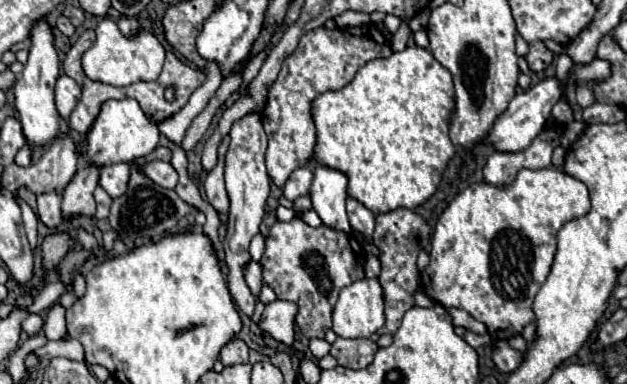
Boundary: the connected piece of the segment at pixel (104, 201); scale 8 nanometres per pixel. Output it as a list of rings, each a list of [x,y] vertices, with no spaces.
[[[98,185],[96,191],[94,191],[94,197],[96,197],[96,203],[98,203],[98,211],[96,211],[96,217],[98,219],[106,219],[108,213],[110,213],[110,203],[112,203],[112,197]]]

